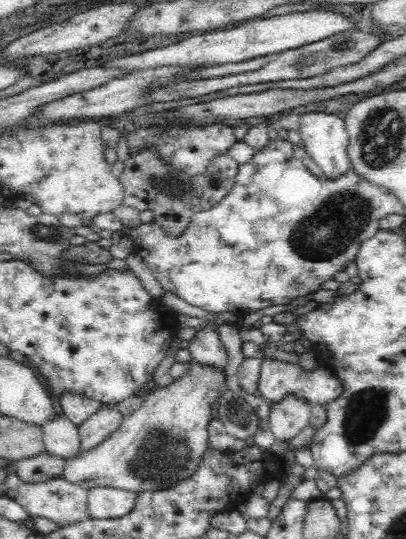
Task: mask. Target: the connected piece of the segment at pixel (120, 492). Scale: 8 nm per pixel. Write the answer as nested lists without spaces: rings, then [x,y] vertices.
[[[95,487],[88,490],[87,508],[93,519],[125,516],[135,506],[138,493],[113,487]]]

